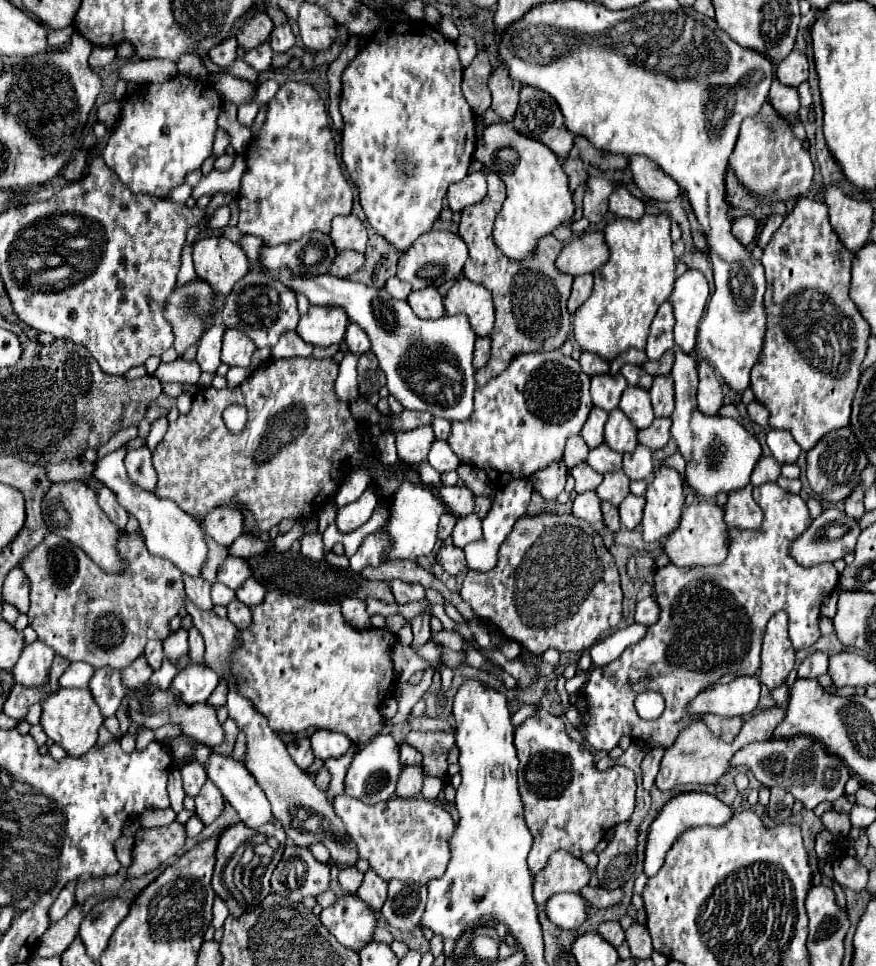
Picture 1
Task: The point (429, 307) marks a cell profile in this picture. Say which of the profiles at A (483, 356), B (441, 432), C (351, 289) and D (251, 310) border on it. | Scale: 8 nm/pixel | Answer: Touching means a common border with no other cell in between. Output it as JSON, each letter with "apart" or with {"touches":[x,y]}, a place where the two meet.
{"A":"apart","B":"apart","C":{"touches":[418,315]},"D":"apart"}

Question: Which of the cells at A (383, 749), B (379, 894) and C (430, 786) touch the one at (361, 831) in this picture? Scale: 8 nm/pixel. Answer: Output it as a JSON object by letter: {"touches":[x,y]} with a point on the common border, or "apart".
{"A":{"touches":[367,803]},"B":{"touches":[378,875]},"C":{"touches":[427,799]}}

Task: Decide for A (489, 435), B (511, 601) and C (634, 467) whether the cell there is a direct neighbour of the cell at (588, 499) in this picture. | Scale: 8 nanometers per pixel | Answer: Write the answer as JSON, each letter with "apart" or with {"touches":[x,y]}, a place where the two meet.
{"A":"apart","B":{"touches":[586,521]},"C":"apart"}

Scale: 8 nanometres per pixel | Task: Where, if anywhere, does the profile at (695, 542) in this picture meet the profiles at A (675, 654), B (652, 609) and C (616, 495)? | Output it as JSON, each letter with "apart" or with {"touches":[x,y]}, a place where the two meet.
{"A":{"touches":[708,565]},"B":"apart","C":"apart"}

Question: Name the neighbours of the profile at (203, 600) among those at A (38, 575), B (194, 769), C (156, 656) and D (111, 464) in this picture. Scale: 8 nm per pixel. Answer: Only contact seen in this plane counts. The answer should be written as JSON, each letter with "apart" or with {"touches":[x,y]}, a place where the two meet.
{"A":{"touches":[184,588]},"B":"apart","C":"apart","D":{"touches":[193,578]}}

